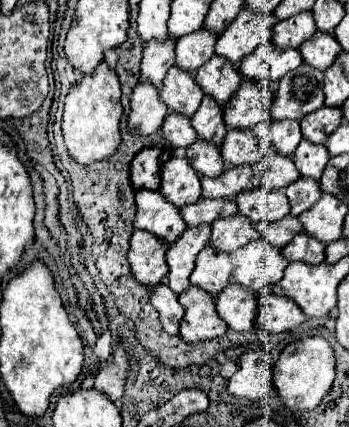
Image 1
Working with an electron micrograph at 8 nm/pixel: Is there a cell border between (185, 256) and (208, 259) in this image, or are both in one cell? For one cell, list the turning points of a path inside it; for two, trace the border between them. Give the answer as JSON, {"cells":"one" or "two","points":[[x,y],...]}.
{"cells":"two","points":[[190,284],[191,272],[193,272],[193,270],[195,269],[197,256],[201,253],[201,250],[208,243],[210,243]]}

